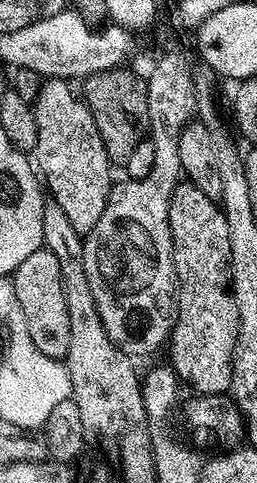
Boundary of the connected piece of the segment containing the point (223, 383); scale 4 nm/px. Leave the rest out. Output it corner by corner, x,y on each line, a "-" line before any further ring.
182,182
178,184
177,189
171,194
169,203
169,229
171,230
171,242
173,243
173,274
177,278
177,314
173,322
173,330
169,334
167,349
169,348
168,363
177,374
178,381
190,384
201,396
219,396
230,391
232,386
232,356
236,346
236,336
239,335
240,320
239,310
237,309
233,291
230,288
230,260
231,260
231,238
229,237
229,227
224,211
216,200
207,198
199,186

